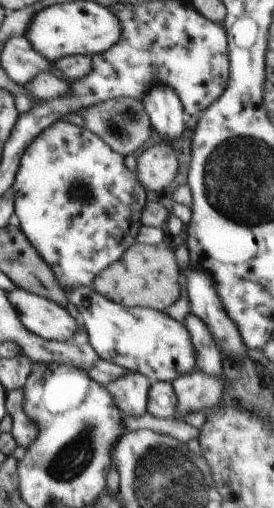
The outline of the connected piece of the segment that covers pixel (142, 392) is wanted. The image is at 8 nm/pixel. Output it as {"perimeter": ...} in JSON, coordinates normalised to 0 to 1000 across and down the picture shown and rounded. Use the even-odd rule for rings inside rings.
{"perimeter":[[[464,728],[464,738],[427,742],[420,750],[383,758],[383,766],[405,774],[438,809],[485,821],[515,821],[540,811],[547,758],[540,742],[507,730]]]}

